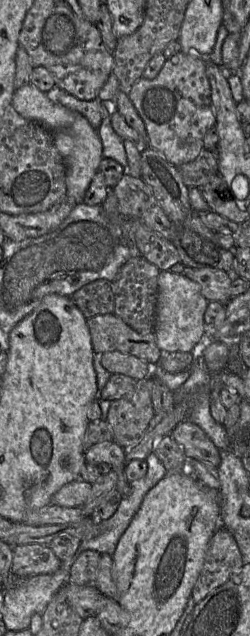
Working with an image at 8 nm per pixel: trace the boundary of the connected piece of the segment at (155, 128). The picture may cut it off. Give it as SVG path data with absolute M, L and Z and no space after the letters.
M179 51L166 59L156 78L141 77L127 95L145 124L149 146L162 153L168 162L180 166L201 154L204 136L215 125L204 60Z

